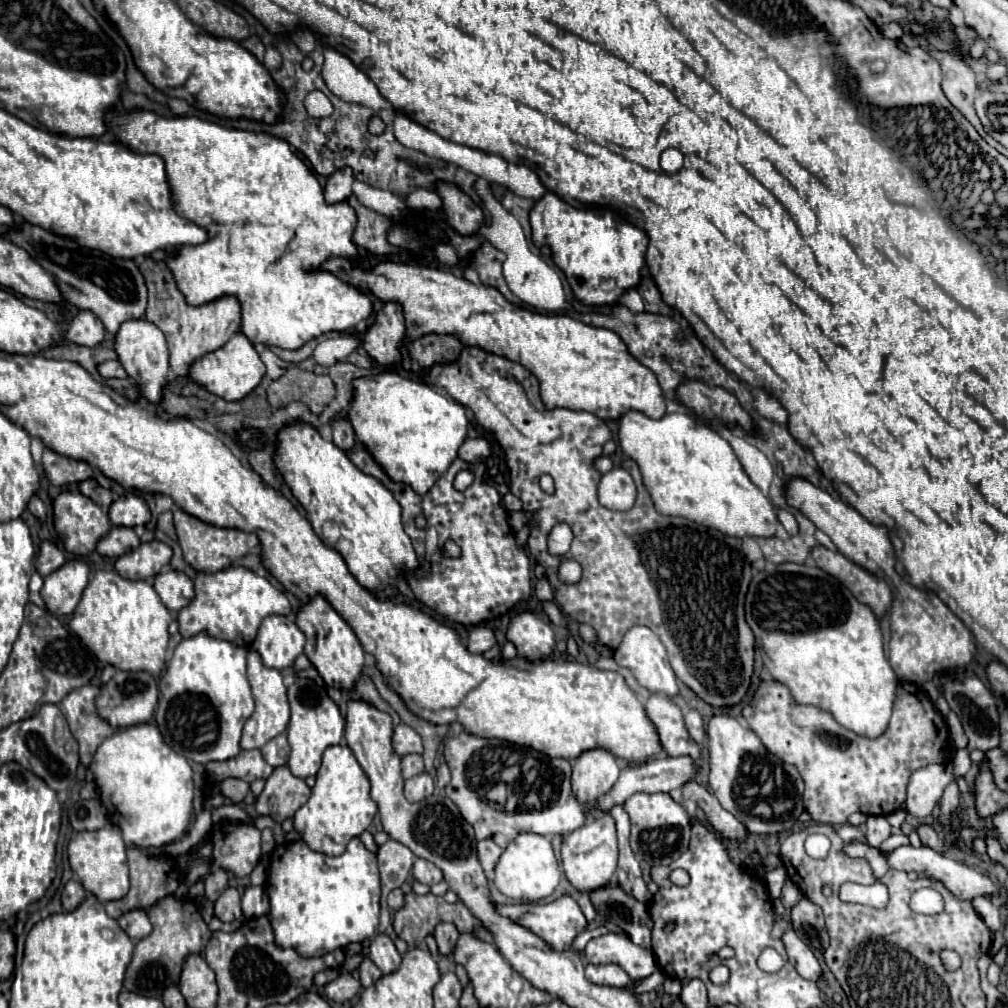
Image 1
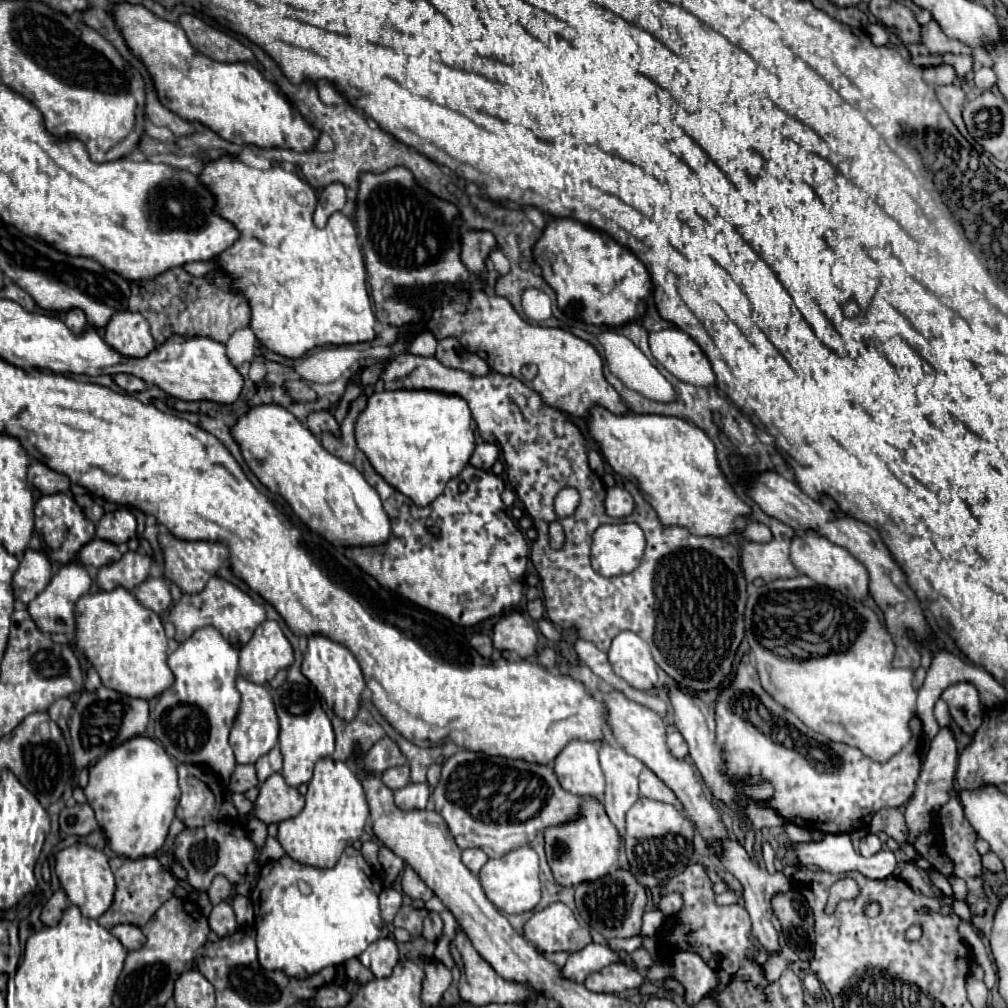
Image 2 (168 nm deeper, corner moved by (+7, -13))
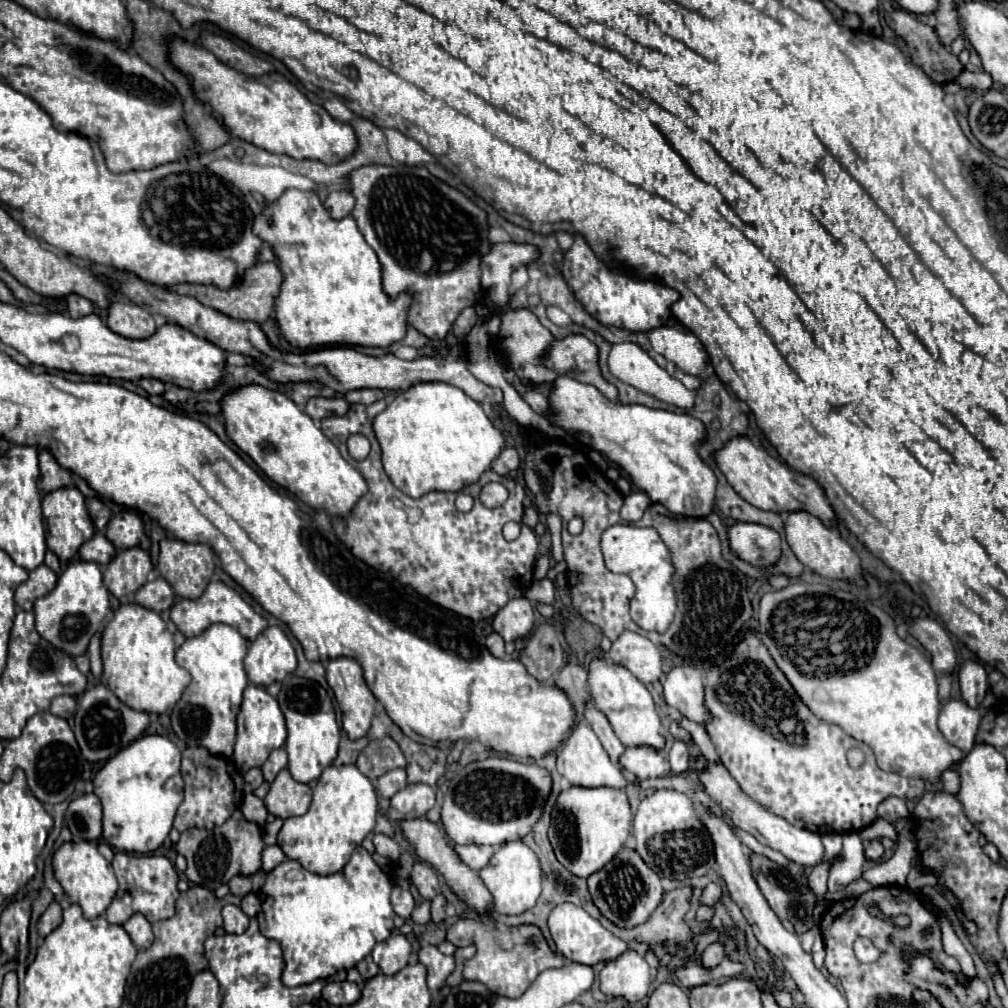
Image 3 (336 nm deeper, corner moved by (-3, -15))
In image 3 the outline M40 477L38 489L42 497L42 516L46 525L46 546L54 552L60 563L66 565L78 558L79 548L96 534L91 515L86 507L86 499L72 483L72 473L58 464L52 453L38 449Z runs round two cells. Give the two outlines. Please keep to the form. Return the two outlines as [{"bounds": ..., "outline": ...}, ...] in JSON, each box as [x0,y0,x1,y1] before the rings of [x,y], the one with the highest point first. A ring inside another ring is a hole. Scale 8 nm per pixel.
[{"bounds":[38,449,72,494],"outline":[[[38,449],[38,466],[40,471],[38,489],[41,494],[72,487],[72,473],[59,465],[51,452]]]},{"bounds":[42,485,96,565],"outline":[[[75,485],[44,493],[42,516],[44,525],[46,525],[46,546],[48,546],[48,550],[57,555],[63,565],[78,558],[79,548],[82,548],[82,544],[91,540],[93,535],[96,534],[91,515],[86,507],[86,499]]]}]

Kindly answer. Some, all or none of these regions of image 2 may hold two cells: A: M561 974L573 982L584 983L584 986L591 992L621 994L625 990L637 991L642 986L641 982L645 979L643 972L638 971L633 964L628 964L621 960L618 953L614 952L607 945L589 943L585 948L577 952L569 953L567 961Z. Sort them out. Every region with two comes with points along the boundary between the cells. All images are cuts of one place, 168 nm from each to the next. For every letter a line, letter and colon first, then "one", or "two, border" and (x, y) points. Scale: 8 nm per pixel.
A: two, border (620, 960), (613, 961), (603, 968), (594, 971), (584, 982)

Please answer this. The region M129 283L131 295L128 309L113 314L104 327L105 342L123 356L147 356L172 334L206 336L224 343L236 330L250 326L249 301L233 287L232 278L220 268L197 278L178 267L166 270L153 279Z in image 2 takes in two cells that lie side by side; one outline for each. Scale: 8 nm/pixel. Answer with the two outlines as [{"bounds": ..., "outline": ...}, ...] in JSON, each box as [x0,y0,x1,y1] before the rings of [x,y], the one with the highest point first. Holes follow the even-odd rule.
[{"bounds":[128,267,250,345],"outline":[[[178,267],[166,270],[153,279],[129,283],[128,309],[145,317],[156,345],[165,342],[172,334],[206,336],[224,343],[236,330],[250,326],[249,301],[233,287],[232,278],[220,268],[197,278]]]},{"bounds":[104,312,156,358],"outline":[[[117,312],[104,329],[105,342],[123,356],[141,358],[156,347],[149,323],[139,312]]]}]

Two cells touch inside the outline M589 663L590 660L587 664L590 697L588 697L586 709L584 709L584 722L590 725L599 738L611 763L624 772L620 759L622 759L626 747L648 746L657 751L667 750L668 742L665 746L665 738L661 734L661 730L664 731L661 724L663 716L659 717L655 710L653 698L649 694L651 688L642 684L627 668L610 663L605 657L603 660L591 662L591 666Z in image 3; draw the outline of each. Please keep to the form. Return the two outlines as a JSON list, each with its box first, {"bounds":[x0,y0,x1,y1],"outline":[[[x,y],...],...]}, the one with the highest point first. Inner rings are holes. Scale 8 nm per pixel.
[{"bounds":[587,658,668,751],"outline":[[[607,658],[603,660],[595,660],[587,664],[589,671],[588,686],[590,689],[590,697],[594,702],[594,707],[605,714],[609,724],[611,724],[615,735],[625,747],[648,746],[655,748],[657,751],[665,751],[668,748],[668,742],[665,746],[665,738],[661,734],[664,728],[661,724],[663,716],[659,717],[653,698],[649,694],[649,686],[646,686],[627,668],[618,666],[618,664],[610,663]]]},{"bounds":[584,697,626,772],"outline":[[[588,697],[588,700],[586,701],[584,722],[590,725],[591,729],[597,735],[597,738],[599,738],[605,752],[607,752],[607,755],[609,755],[609,758],[611,759],[611,763],[624,772],[624,767],[622,767],[620,759],[622,759],[626,747],[619,741],[617,735],[615,735],[605,714],[594,707],[594,702],[592,702],[591,697]]]}]

